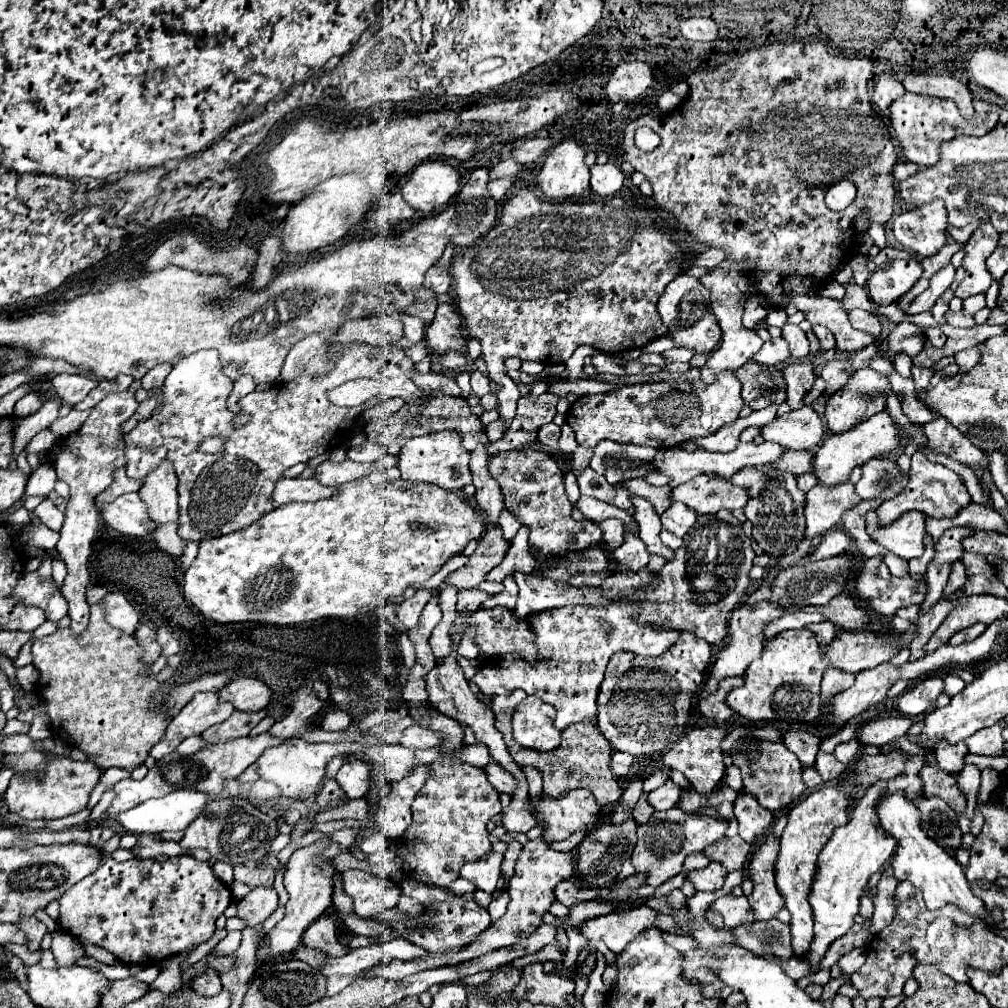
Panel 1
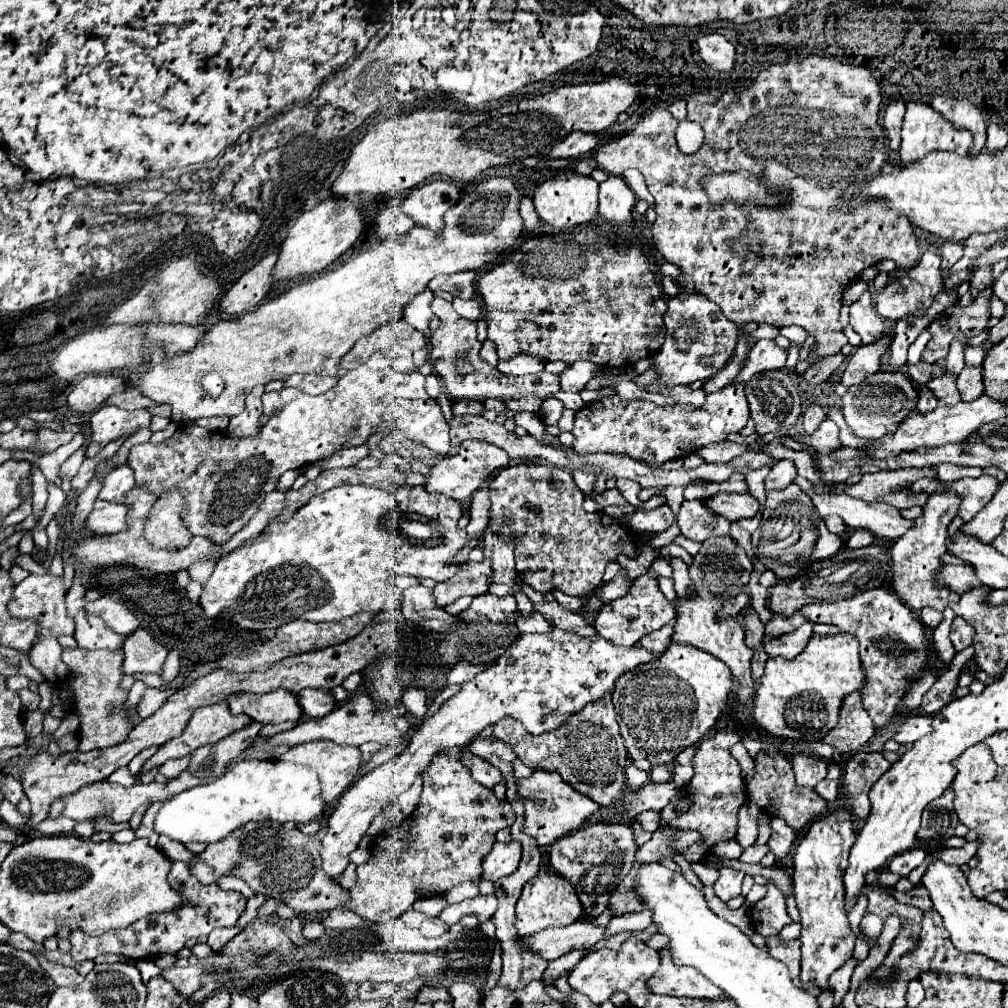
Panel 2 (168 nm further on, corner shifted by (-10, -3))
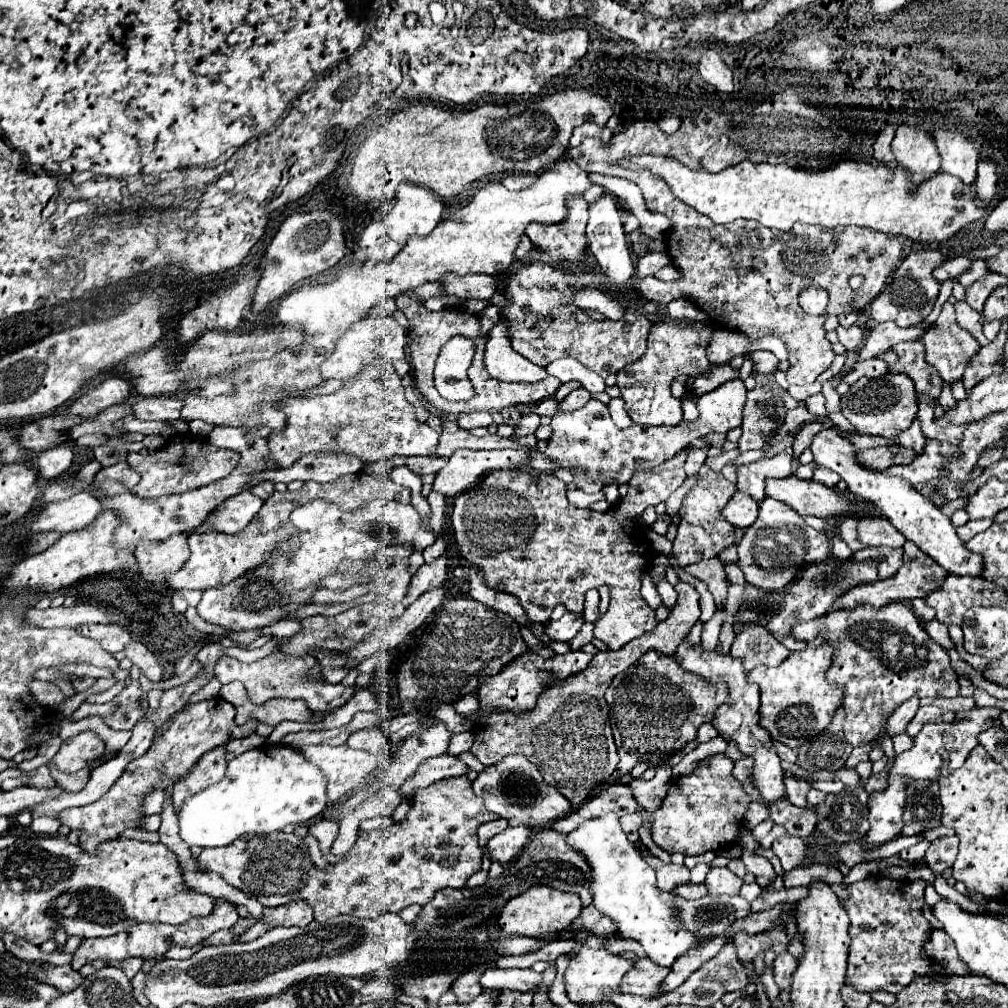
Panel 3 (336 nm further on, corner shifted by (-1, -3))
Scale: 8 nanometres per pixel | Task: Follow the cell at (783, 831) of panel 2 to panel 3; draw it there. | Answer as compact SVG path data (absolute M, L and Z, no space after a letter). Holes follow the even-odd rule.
M792 835L776 839L772 845L772 851L780 859L784 871L792 871L792 869L804 865L808 859L808 849L806 849L804 841L800 837L792 837Z

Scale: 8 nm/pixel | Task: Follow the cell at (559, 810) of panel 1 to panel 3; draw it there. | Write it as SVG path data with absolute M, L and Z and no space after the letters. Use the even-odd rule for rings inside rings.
M508 755L496 765L486 767L478 773L472 787L474 793L484 799L486 807L504 817L512 827L522 823L540 829L570 811L570 801L556 787L544 783L538 769L534 769L534 765L522 755Z

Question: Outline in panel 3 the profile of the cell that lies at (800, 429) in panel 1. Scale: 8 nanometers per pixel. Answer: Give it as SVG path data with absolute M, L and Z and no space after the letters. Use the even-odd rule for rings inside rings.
M836 429L820 431L814 437L812 453L814 453L816 465L822 465L822 467L828 467L828 469L836 471L848 483L850 493L854 493L856 497L860 497L866 503L876 505L876 509L882 511L890 519L890 523L908 541L916 543L918 549L922 549L926 555L930 555L948 573L954 573L954 575L980 575L982 557L976 557L976 553L970 553L964 547L964 543L956 535L956 529L954 529L952 521L942 513L942 509L938 509L936 505L932 505L932 501L922 497L906 479L884 475L882 471L872 471L868 467L862 467L856 459L858 451L854 449L854 445L846 437L842 437Z

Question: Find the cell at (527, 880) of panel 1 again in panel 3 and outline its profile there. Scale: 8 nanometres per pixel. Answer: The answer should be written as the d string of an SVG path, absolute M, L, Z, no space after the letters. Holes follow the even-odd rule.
M536 885L534 889L526 889L520 897L514 897L510 905L504 905L498 925L508 935L524 935L524 937L546 937L546 935L558 935L570 925L578 913L582 911L582 901L574 893L564 893L558 889Z

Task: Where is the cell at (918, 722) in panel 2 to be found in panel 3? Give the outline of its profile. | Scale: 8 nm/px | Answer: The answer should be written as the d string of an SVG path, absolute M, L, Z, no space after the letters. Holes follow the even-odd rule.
M926 705L926 707L920 707L918 713L914 715L914 719L910 721L906 733L910 737L916 737L918 731L922 729L924 723L952 723L956 719L956 713L954 711L948 711L948 709L938 709L934 705Z

